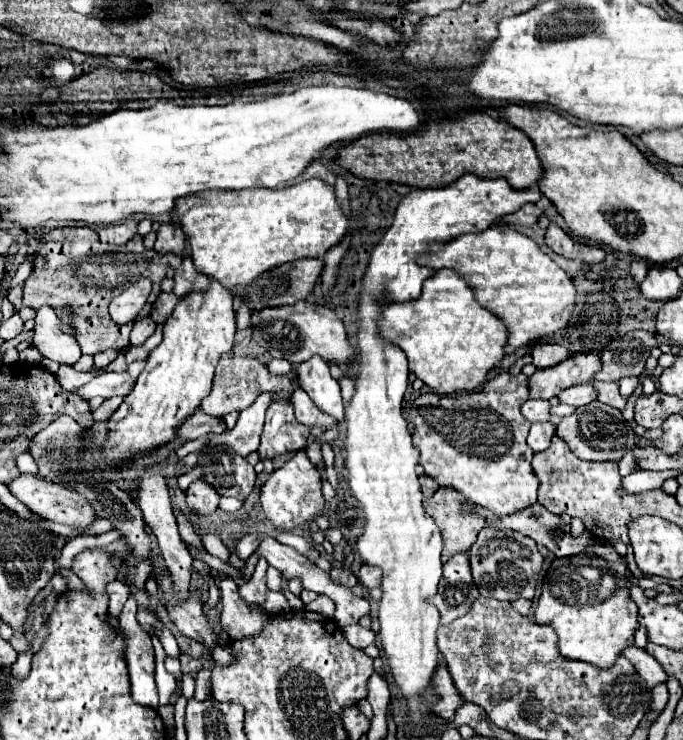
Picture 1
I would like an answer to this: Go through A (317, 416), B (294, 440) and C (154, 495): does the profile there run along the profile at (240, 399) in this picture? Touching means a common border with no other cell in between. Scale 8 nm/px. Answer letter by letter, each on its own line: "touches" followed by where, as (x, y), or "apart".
A: touches (293, 390)
B: touches (282, 400)
C: apart

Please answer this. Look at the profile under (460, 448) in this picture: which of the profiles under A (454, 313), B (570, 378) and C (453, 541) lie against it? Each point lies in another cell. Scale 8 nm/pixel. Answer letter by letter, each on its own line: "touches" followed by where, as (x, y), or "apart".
A: touches (456, 392)
B: touches (528, 388)
C: touches (456, 490)

